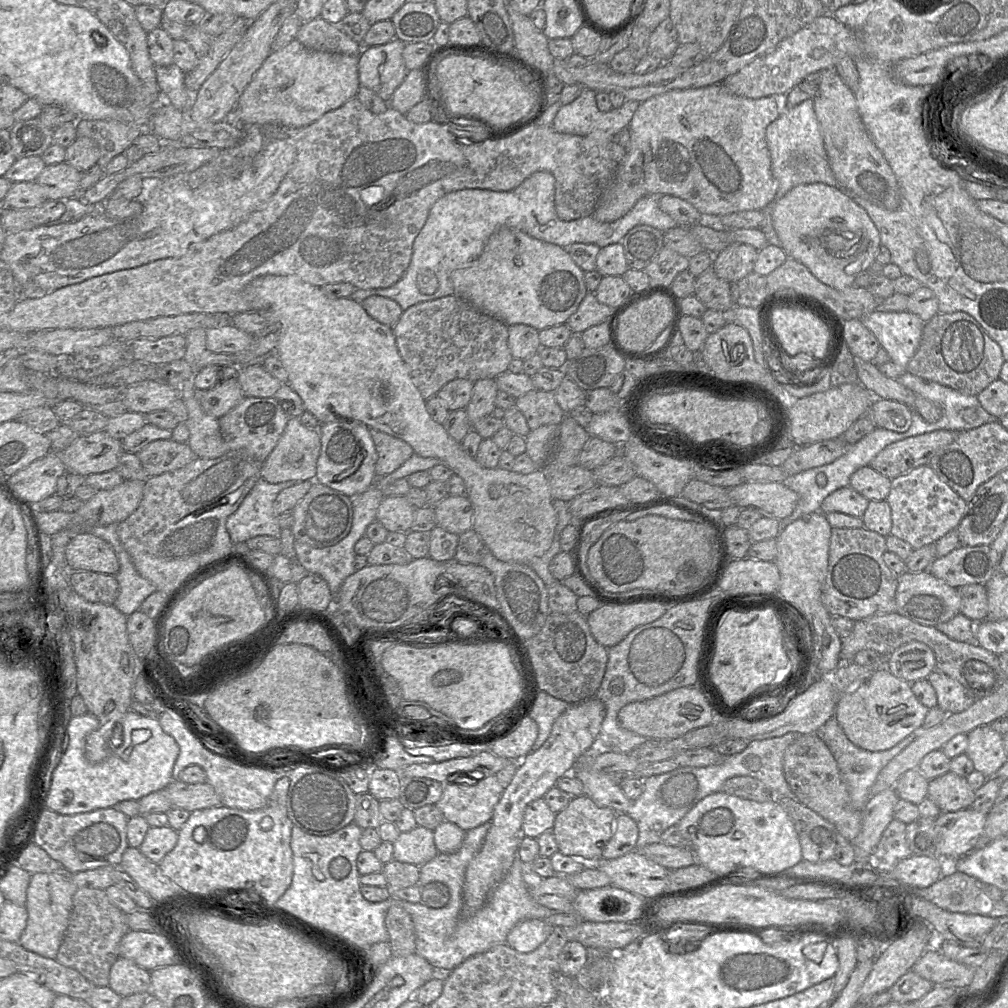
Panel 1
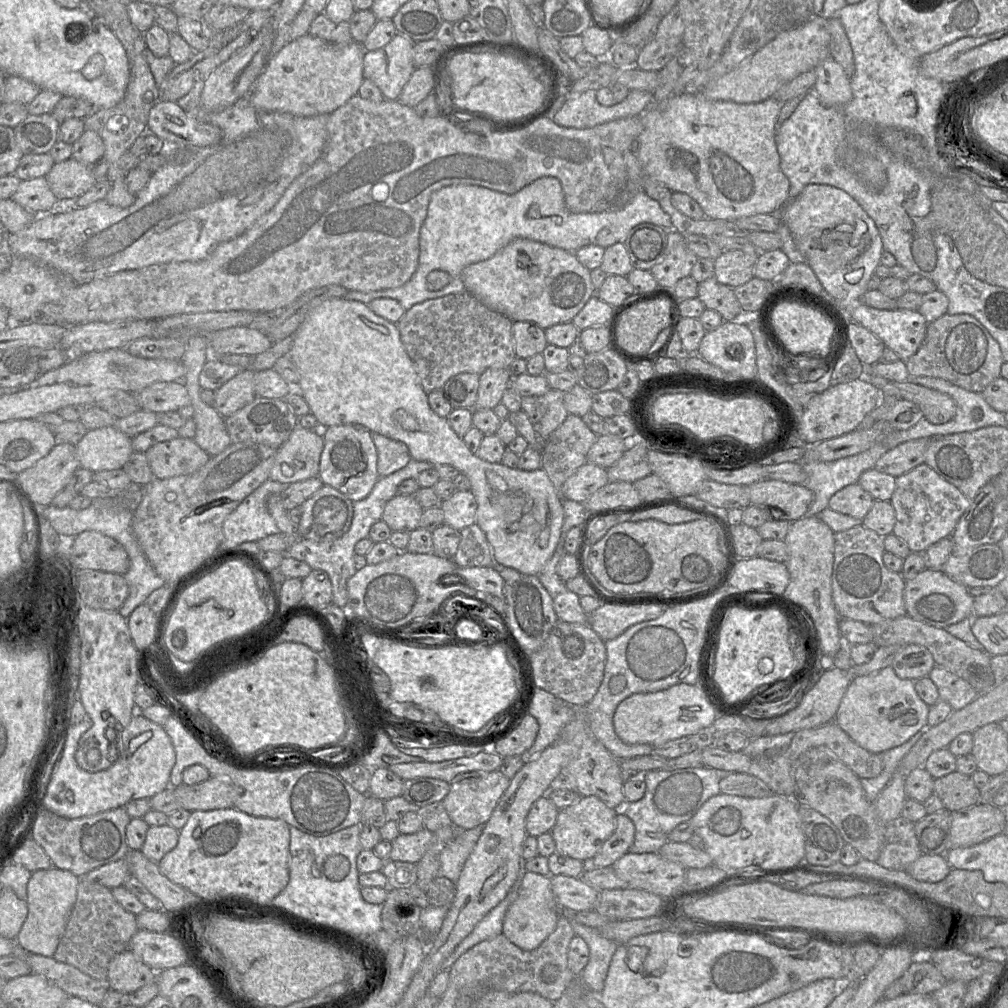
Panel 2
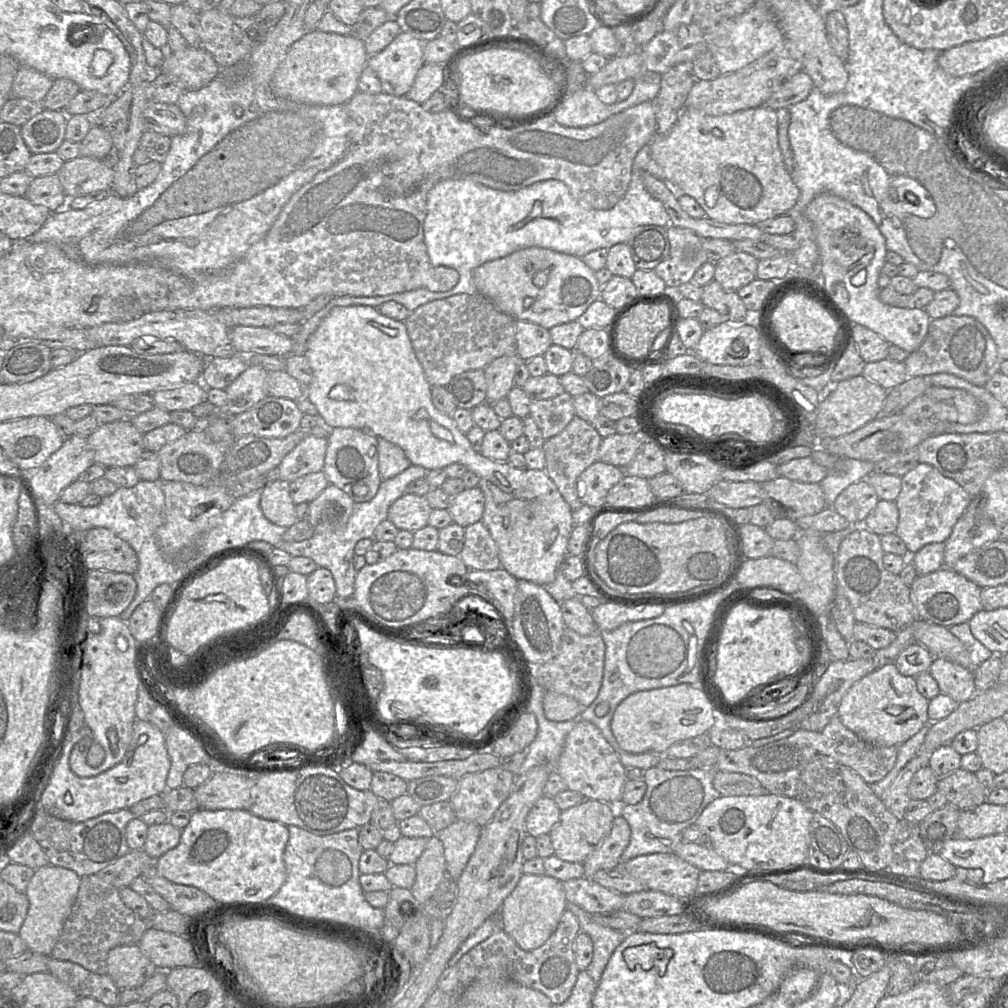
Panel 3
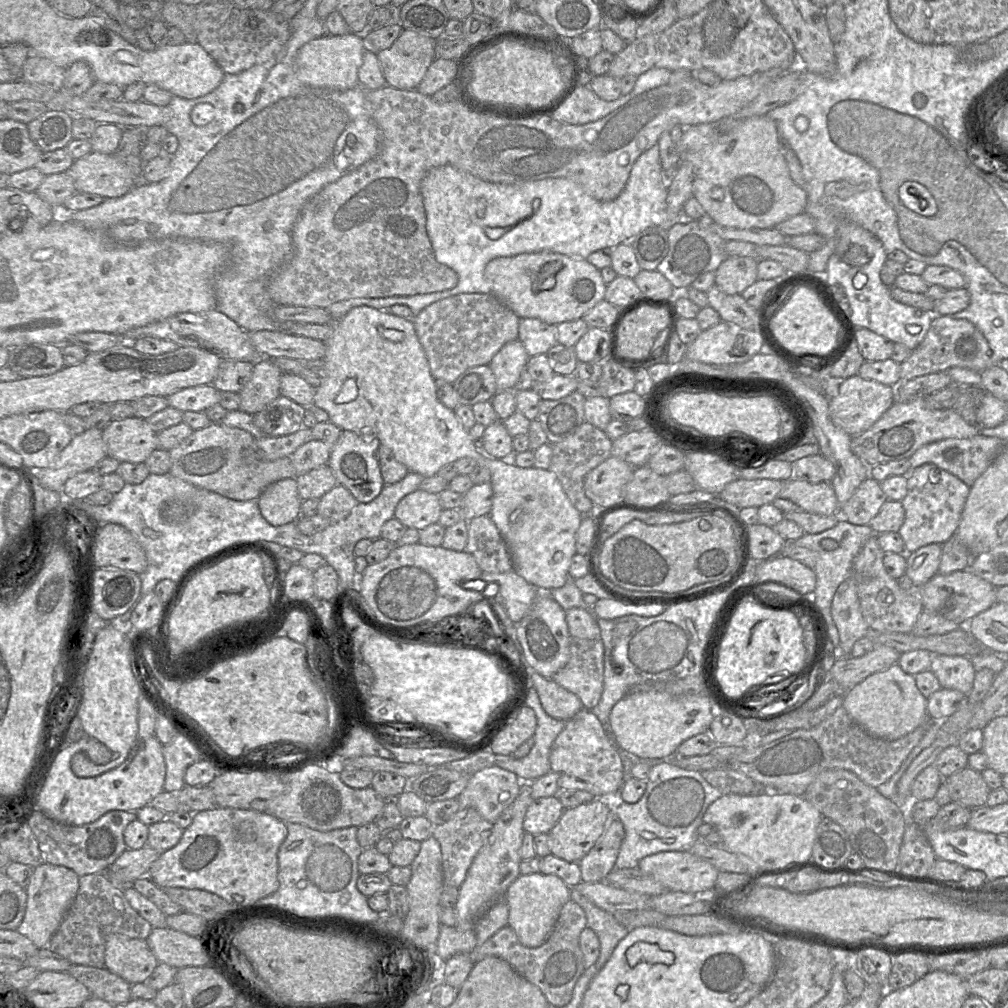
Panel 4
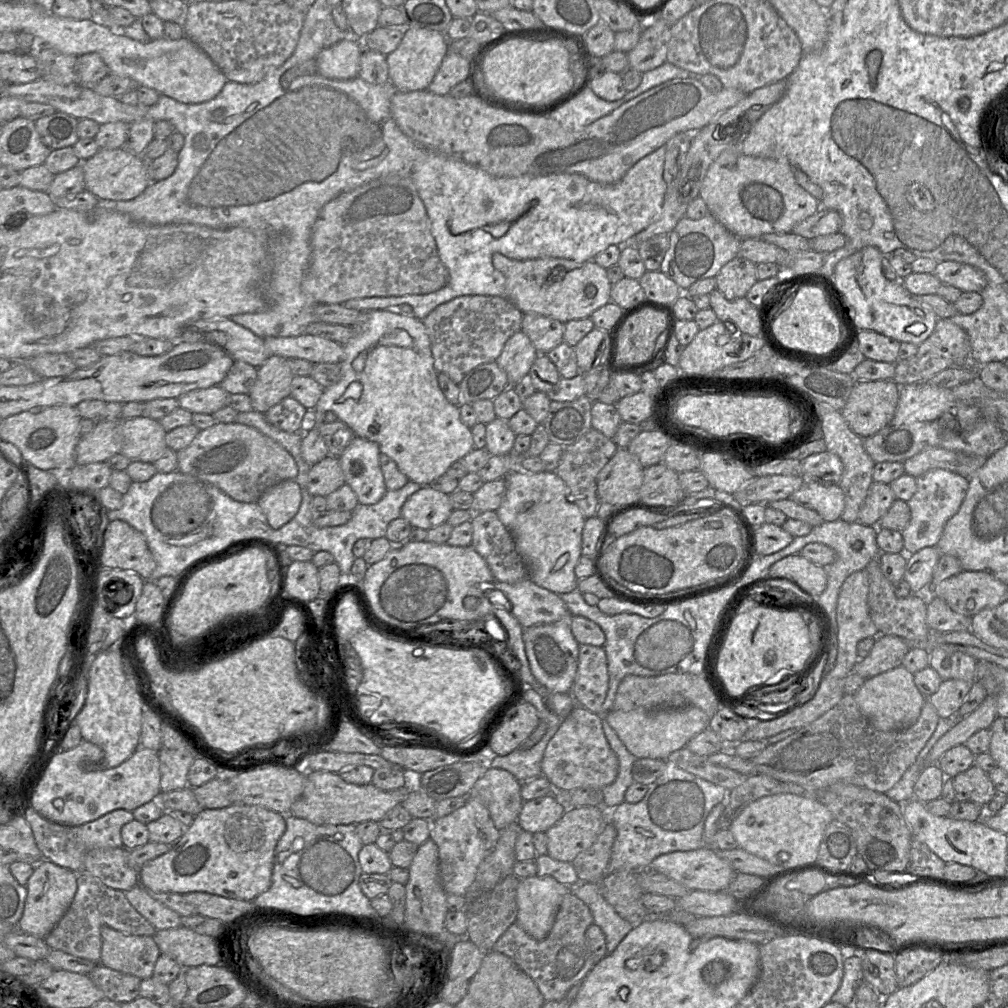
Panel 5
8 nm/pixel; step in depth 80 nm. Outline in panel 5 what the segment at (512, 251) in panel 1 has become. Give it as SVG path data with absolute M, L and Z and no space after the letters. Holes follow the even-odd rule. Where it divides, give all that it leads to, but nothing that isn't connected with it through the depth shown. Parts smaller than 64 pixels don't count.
M495 253L492 256L492 264L505 277L505 296L499 297L509 299L523 314L537 313L566 323L588 318L594 311L611 301L612 284L608 279L607 270L593 260L575 262L563 258L542 258L519 261Z

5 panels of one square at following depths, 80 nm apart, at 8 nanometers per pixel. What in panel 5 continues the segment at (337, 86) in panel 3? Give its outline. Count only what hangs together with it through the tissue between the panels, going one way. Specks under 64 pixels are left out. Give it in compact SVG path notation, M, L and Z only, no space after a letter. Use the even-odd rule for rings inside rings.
M345 39L319 52L317 73L329 79L351 79L358 76L364 50L362 39Z

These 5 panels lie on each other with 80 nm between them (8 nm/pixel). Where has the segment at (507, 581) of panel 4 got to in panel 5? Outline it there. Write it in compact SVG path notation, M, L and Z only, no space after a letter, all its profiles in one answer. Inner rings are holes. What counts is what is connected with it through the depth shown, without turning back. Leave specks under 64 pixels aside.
M524 578L523 580L516 583L502 583L497 580L495 580L494 582L488 582L488 583L492 585L492 588L489 588L490 590L499 589L505 593L505 595L507 596L511 604L511 613L514 615L514 617L517 619L517 621L520 623L520 625L523 628L531 627L534 625L540 625L540 624L555 623L560 620L569 620L569 626L570 626L572 615L570 614L569 610L567 609L560 595L546 588L542 588L538 586L531 579Z

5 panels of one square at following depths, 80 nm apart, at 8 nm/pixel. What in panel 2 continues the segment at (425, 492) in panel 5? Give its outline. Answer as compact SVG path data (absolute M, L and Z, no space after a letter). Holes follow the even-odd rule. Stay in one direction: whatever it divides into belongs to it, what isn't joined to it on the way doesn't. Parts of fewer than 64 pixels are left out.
M397 494L387 502L382 520L392 531L412 532L419 528L423 511L413 495Z

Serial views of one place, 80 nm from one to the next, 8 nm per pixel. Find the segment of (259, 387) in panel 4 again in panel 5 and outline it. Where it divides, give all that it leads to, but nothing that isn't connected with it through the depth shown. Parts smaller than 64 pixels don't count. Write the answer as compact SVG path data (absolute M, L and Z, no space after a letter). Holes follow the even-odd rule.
M270 356L258 369L249 397L252 411L265 414L271 407L290 396L294 378L287 359Z

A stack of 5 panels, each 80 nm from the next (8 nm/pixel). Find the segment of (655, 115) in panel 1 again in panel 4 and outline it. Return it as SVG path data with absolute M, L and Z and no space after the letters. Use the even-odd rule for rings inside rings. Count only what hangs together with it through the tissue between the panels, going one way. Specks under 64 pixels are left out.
M767 115L742 121L724 117L717 122L683 127L679 153L680 160L688 160L694 166L693 197L704 208L708 220L718 225L737 229L770 229L805 210L807 193L791 178L777 126Z

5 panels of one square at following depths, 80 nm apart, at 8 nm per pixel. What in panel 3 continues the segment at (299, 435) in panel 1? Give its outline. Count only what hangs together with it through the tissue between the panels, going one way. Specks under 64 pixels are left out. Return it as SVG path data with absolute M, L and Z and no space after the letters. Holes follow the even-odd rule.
M305 437L277 467L277 479L292 482L304 475L323 471L328 442L324 437Z

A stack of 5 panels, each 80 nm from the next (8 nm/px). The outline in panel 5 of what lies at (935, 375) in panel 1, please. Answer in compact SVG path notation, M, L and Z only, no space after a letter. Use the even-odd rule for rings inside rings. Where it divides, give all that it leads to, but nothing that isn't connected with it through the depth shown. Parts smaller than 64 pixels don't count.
M938 319L931 335L918 346L917 353L906 360L895 363L893 381L901 386L917 382L927 382L945 369L975 365L970 360L970 343L966 332L948 319Z

